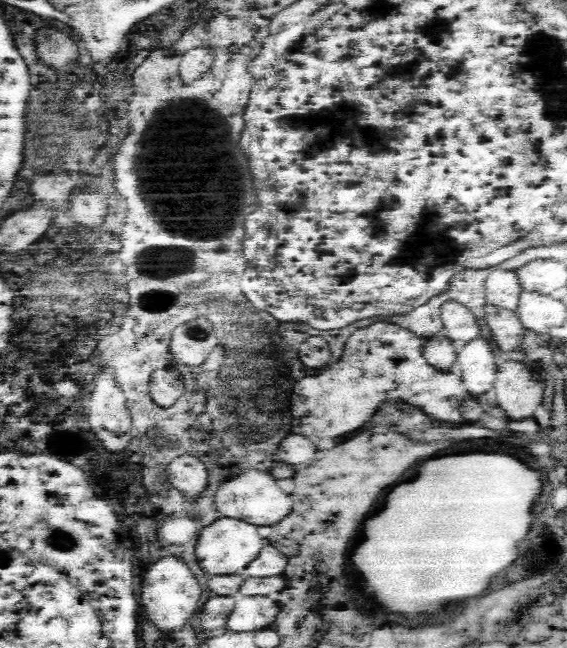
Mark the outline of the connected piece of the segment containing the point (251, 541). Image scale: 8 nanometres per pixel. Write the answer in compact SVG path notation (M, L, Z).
M218 518L214 524L206 526L194 546L194 554L198 556L198 564L204 572L208 574L240 574L244 580L250 578L248 574L248 564L258 558L262 546L264 546L264 538L258 536L258 526L252 526L248 522L240 522L234 518Z

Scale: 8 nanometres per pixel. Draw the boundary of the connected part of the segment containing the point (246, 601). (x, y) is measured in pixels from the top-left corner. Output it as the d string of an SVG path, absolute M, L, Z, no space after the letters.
M242 592L232 594L236 606L228 618L228 630L232 632L252 632L270 626L278 614L278 602L264 594L246 596Z

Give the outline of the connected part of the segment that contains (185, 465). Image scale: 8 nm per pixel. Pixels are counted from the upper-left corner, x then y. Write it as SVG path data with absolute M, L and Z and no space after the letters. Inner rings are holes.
M180 456L168 464L168 476L174 488L182 490L188 498L198 498L198 494L206 488L208 472L204 464L196 456Z

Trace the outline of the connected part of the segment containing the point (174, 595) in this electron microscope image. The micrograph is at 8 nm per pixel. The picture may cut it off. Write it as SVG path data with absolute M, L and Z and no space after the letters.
M162 558L160 562L152 564L150 570L142 576L142 594L140 604L152 622L154 628L160 632L172 632L180 626L188 626L190 616L196 612L200 600L200 584L192 576L190 568L182 562L182 558Z

